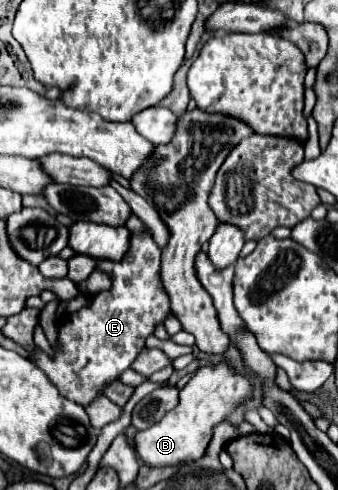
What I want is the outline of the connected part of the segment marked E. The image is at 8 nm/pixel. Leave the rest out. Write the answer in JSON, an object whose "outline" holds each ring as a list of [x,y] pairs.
{"outline":[[[146,231],[146,233],[140,233],[140,235],[132,235],[130,253],[126,253],[126,257],[122,261],[114,261],[114,263],[106,261],[106,265],[102,265],[102,261],[98,261],[98,269],[108,271],[112,275],[112,289],[98,293],[90,307],[80,309],[80,311],[60,319],[62,321],[62,325],[58,327],[60,329],[60,333],[58,333],[60,347],[54,351],[54,359],[50,359],[44,351],[36,351],[32,355],[34,363],[50,379],[54,379],[54,385],[70,401],[76,401],[80,405],[88,405],[94,397],[98,397],[100,389],[106,383],[118,379],[118,375],[134,363],[134,359],[138,357],[138,353],[144,347],[146,337],[154,333],[156,323],[162,323],[170,315],[170,299],[168,299],[166,291],[162,289],[160,277],[158,277],[160,255],[162,255],[162,251],[158,249],[154,239],[150,237],[150,231]]]}

